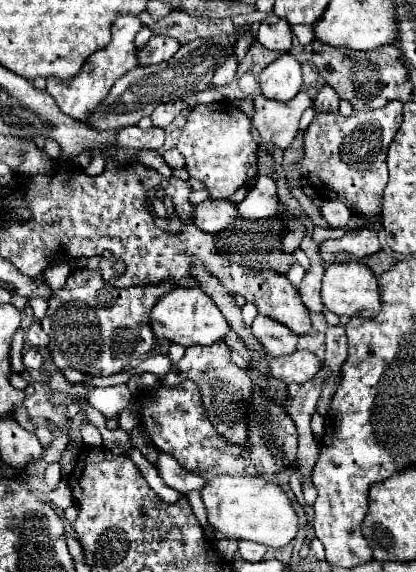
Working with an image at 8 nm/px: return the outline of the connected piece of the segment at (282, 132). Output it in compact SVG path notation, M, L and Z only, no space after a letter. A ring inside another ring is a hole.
M301 90L293 100L279 102L269 100L263 94L253 98L253 126L257 128L263 142L285 150L299 130L299 118L313 104L307 90Z

